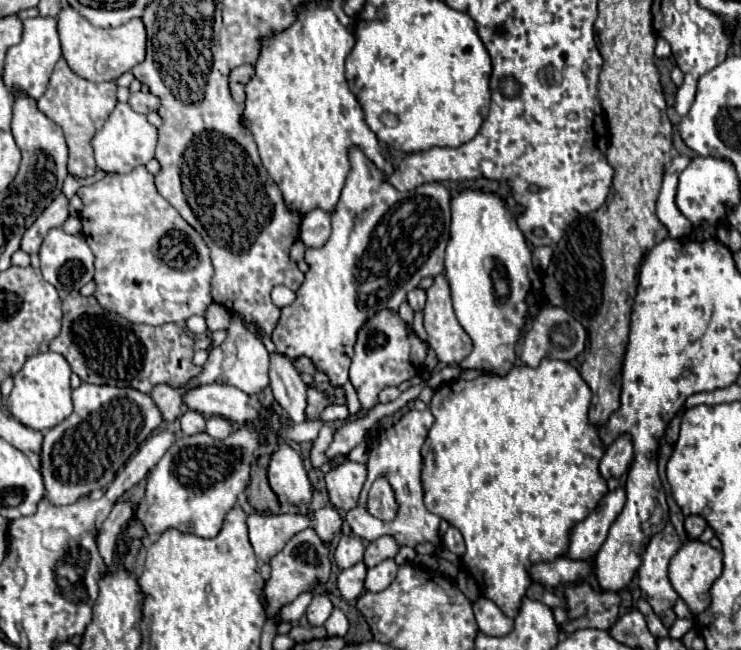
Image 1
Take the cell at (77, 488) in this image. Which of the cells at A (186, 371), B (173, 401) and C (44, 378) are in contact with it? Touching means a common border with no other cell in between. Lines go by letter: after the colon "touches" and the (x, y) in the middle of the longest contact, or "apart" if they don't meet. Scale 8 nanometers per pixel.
A: touches (117, 387)
B: touches (156, 407)
C: touches (65, 417)

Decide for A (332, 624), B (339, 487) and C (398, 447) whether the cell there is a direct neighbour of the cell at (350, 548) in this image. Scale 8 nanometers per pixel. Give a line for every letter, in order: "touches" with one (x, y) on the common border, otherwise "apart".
A: apart
B: apart
C: touches (359, 538)

